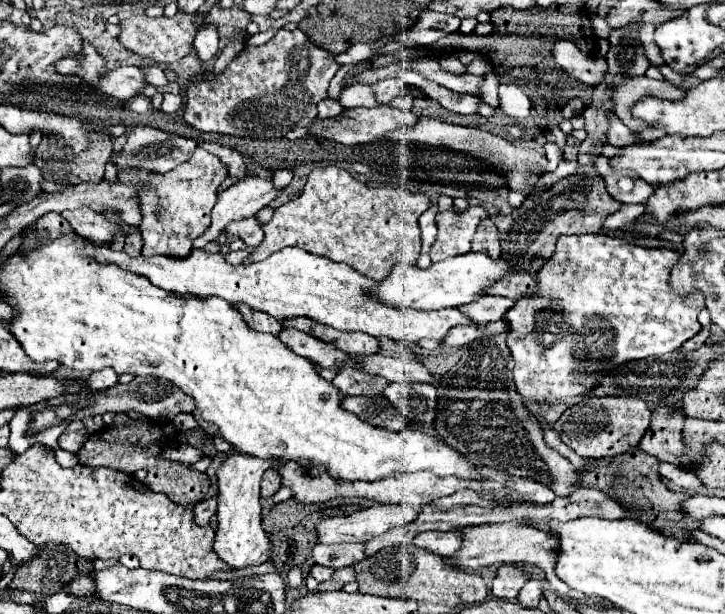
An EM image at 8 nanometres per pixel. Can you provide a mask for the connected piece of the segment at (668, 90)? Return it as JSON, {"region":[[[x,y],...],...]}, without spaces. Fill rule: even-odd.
{"region":[[[634,77],[634,79],[624,81],[622,85],[614,85],[612,87],[614,111],[624,121],[624,125],[628,125],[632,131],[646,129],[646,125],[642,121],[630,117],[632,105],[644,95],[656,95],[660,99],[680,99],[684,95],[684,91],[670,85],[668,81],[654,81],[648,77]]]}

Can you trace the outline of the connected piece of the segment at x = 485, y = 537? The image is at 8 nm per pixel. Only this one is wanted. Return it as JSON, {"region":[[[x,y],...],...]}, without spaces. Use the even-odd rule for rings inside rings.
{"region":[[[508,521],[508,523],[492,523],[492,525],[466,525],[458,527],[462,535],[462,547],[446,559],[450,567],[458,569],[478,569],[488,565],[534,565],[546,571],[546,579],[549,587],[559,595],[563,596],[563,582],[559,580],[554,571],[556,563],[556,537],[548,535],[544,531],[538,531],[536,527],[530,527],[522,521]]]}

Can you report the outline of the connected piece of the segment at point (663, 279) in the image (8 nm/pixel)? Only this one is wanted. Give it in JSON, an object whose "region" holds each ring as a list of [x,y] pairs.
{"region":[[[560,235],[554,255],[536,273],[538,283],[540,283],[540,295],[532,295],[532,299],[518,299],[516,305],[512,307],[512,311],[508,311],[508,315],[506,315],[506,319],[510,323],[510,333],[508,333],[506,343],[510,347],[514,363],[516,363],[512,373],[514,373],[516,389],[522,393],[522,399],[526,403],[532,403],[532,401],[536,401],[536,403],[542,403],[542,401],[544,403],[566,401],[566,399],[570,399],[574,395],[588,393],[596,385],[594,375],[606,373],[606,371],[610,371],[610,367],[616,367],[616,365],[627,361],[672,353],[672,351],[680,349],[688,339],[692,339],[702,327],[698,323],[698,311],[704,307],[704,295],[700,295],[700,291],[692,291],[692,295],[676,295],[676,291],[672,291],[672,287],[668,287],[668,275],[672,273],[672,267],[676,265],[676,259],[680,259],[678,251],[638,247],[638,245],[632,245],[632,243],[628,243],[624,239],[616,239],[616,237],[608,237],[608,235]]]}

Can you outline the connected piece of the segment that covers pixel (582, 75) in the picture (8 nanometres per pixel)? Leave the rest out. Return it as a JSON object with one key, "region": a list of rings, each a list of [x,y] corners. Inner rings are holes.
{"region":[[[558,39],[554,43],[554,59],[560,69],[564,69],[570,77],[596,87],[606,77],[606,59],[584,55],[580,47],[570,39]]]}

